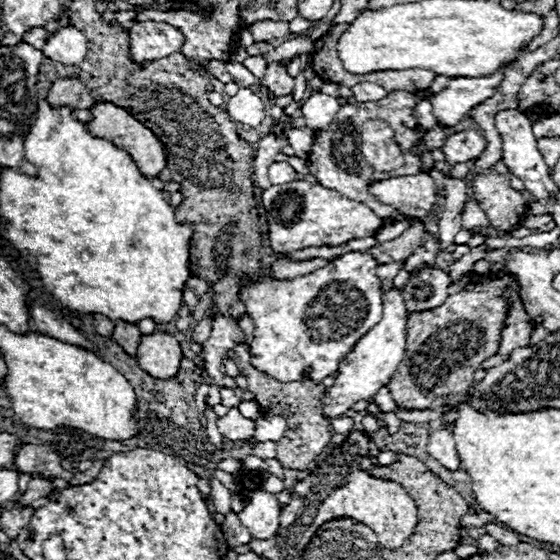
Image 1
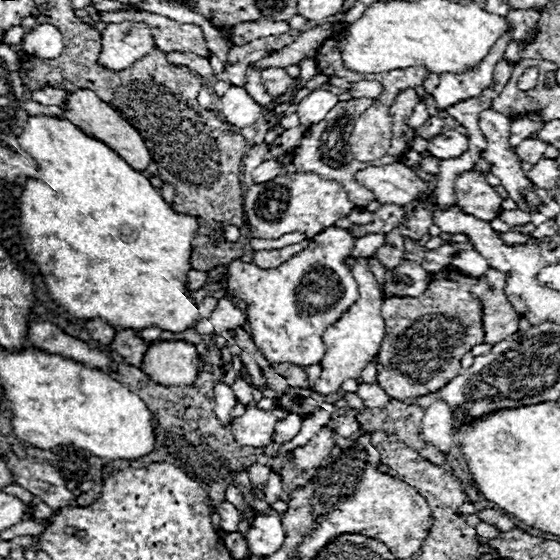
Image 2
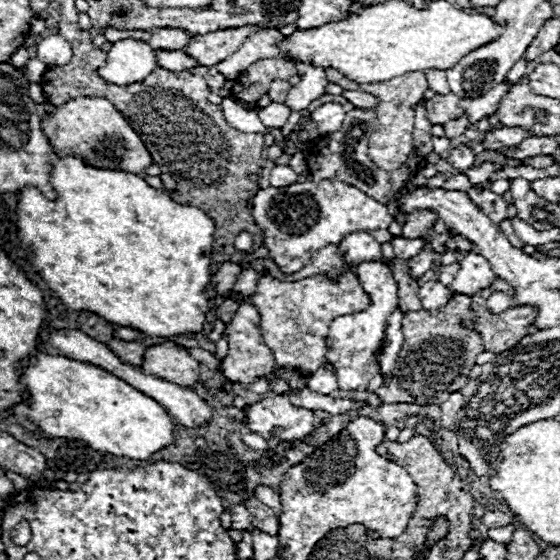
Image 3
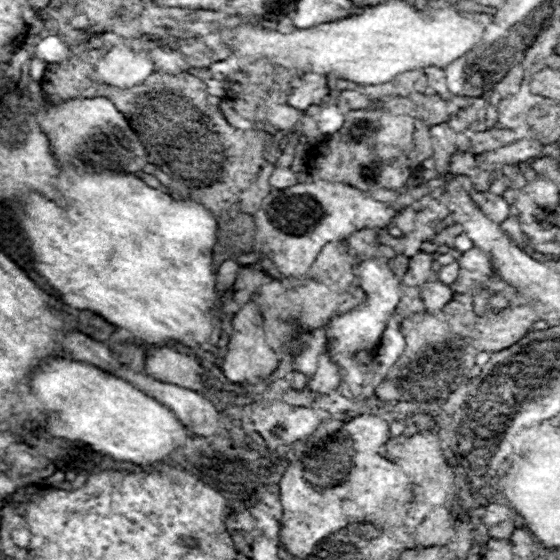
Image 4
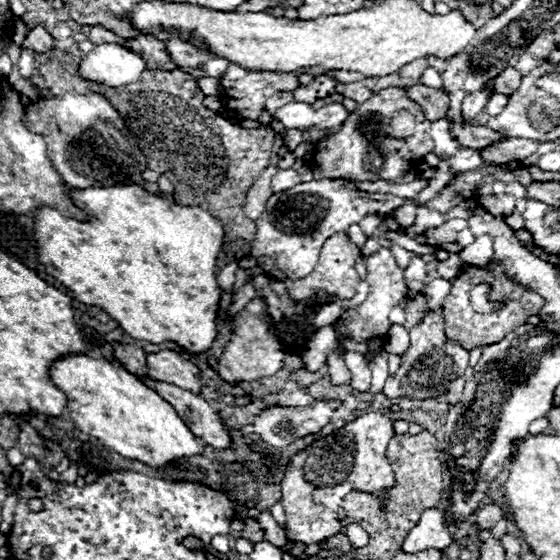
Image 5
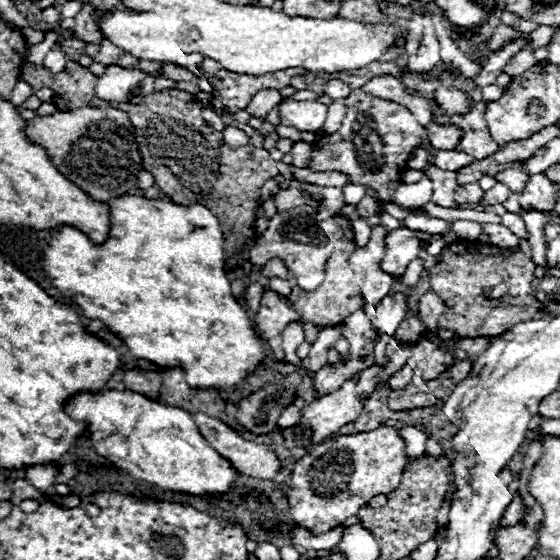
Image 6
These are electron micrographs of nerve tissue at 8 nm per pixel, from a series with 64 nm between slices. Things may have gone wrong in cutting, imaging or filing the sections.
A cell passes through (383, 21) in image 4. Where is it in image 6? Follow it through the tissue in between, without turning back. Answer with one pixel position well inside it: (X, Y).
(247, 40)

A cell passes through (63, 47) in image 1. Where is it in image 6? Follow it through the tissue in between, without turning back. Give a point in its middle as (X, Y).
(55, 61)

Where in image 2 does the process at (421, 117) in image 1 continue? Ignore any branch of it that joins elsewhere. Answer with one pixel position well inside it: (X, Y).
(420, 117)

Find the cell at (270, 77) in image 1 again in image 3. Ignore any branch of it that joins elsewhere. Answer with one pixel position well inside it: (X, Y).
(278, 91)

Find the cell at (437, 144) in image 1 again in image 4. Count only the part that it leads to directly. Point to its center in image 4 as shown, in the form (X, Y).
(467, 116)

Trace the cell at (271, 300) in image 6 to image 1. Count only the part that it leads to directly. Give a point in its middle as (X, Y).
(226, 333)

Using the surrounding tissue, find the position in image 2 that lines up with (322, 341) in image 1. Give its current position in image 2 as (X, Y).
(308, 318)

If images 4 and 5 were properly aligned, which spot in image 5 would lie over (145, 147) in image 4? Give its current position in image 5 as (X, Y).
(147, 153)

